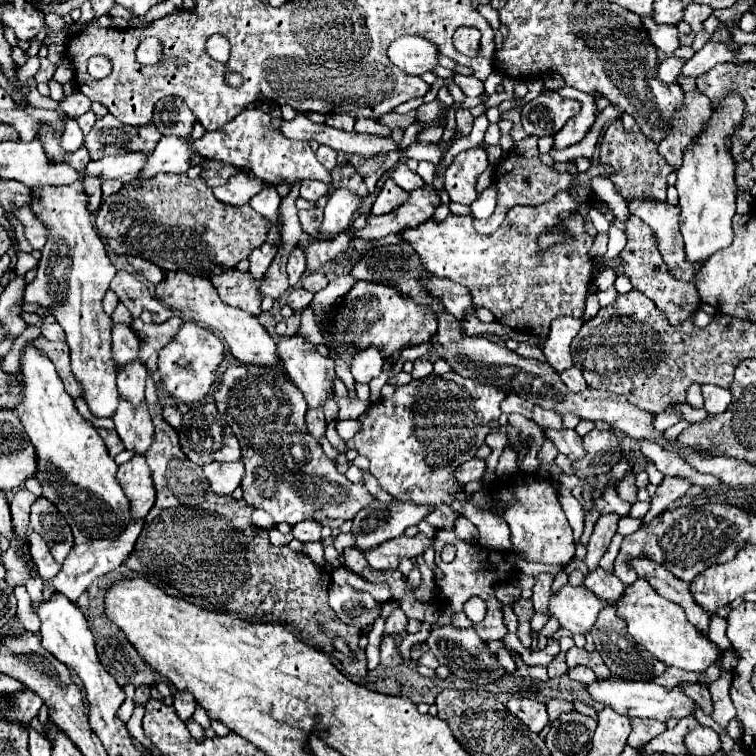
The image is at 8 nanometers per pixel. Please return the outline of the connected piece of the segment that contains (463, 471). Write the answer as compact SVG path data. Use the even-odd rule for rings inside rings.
M471 458L461 468L455 470L455 480L457 480L457 484L465 486L465 484L469 484L473 480L479 480L483 476L483 470L485 470L485 460Z

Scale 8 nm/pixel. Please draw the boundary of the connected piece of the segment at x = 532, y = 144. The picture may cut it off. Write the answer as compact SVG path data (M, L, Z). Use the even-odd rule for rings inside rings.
M527 136L525 140L515 142L513 150L507 152L499 164L495 164L493 186L497 190L497 206L495 206L495 212L487 220L473 220L477 232L481 232L481 234L495 232L499 228L499 224L505 220L507 210L517 204L537 206L537 204L551 200L555 196L555 192L569 188L573 176L569 172L557 172L553 166L545 166L543 162L539 162L537 142L539 142L537 136Z

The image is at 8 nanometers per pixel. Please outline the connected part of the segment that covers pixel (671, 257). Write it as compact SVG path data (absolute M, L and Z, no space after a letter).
M629 198L627 200L627 206L629 206L629 212L631 214L639 216L651 228L653 238L655 238L655 244L657 244L657 250L663 256L669 274L675 276L681 282L695 284L695 276L701 270L703 262L687 262L687 258L685 258L683 238L681 238L681 232L679 232L679 212L681 212L681 208L679 206L673 206L669 202L657 202L657 200L649 200L649 198Z

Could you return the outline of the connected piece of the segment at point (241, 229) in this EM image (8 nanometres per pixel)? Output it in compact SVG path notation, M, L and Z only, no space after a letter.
M157 174L153 180L141 184L139 180L125 184L117 194L109 196L101 208L97 210L95 220L101 238L107 248L115 254L137 256L157 264L163 270L183 270L195 276L209 276L219 268L219 274L235 268L237 262L245 260L255 248L267 242L267 234L271 222L257 214L249 204L245 206L229 206L215 200L213 190L205 188L205 182L197 178L189 178L187 174Z

